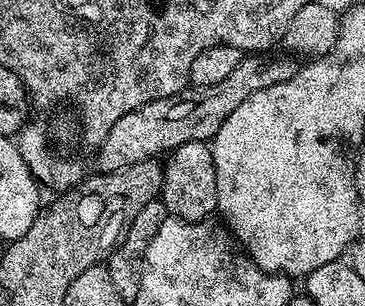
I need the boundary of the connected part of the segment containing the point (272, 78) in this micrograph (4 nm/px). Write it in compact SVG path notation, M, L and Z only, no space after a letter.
M247 54L242 62L235 67L217 86L205 86L204 88L188 87L177 96L161 98L125 114L109 130L105 142L99 147L97 161L98 171L119 172L122 168L128 168L134 164L140 164L143 160L155 160L164 154L169 154L177 146L185 146L185 142L202 140L210 142L215 139L217 130L245 102L245 98L253 98L257 90L265 90L269 86L277 86L299 73L301 64L294 55L282 54Z

